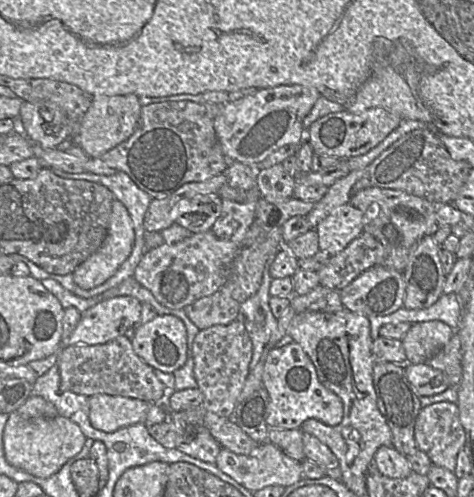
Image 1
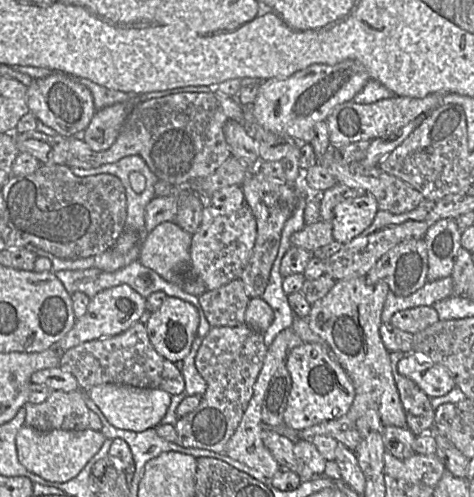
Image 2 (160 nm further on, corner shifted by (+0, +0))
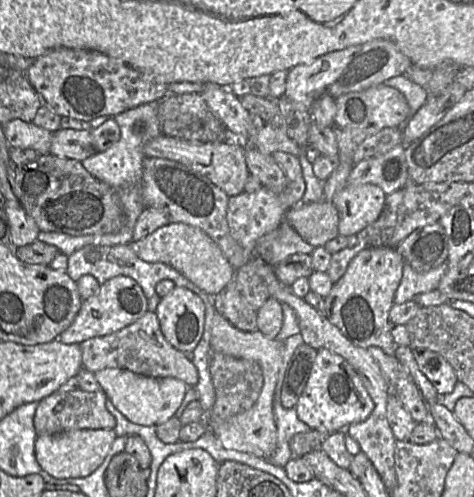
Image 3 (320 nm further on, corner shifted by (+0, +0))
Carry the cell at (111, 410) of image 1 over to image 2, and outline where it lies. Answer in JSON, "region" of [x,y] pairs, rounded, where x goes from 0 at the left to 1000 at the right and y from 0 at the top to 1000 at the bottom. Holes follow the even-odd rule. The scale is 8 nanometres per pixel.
{"region":[[[236,771],[198,777],[186,785],[186,795],[236,857],[283,869],[327,861],[346,839],[363,799],[361,793],[340,783],[291,781]]]}

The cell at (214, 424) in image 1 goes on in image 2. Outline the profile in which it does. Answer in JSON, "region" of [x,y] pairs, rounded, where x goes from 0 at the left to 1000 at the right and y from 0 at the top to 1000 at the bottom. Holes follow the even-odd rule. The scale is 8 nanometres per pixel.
{"region":[[[557,861],[553,887],[586,930],[593,944],[605,944],[627,952],[637,968],[662,964],[667,958],[679,958],[662,956],[641,930],[622,915],[622,887],[612,881],[584,871],[572,861]]]}

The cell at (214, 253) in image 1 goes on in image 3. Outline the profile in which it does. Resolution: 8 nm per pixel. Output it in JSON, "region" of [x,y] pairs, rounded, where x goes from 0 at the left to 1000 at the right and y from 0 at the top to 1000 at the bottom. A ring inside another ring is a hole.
{"region":[[[580,304],[572,310],[580,326],[597,340],[605,370],[593,388],[578,388],[551,376],[551,368],[536,354],[525,354],[515,384],[483,396],[479,419],[479,447],[483,469],[460,485],[470,511],[498,543],[540,511],[544,483],[559,471],[580,463],[601,441],[605,423],[633,408],[643,388],[646,370],[629,314]]]}

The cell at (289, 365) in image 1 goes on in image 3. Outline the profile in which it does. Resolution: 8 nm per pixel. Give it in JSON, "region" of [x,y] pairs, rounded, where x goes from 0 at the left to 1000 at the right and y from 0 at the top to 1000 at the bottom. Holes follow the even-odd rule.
{"region":[[[684,700],[669,716],[629,809],[629,841],[660,865],[705,871],[730,867],[741,853],[766,849],[787,829],[791,813],[747,740],[717,714]]]}

